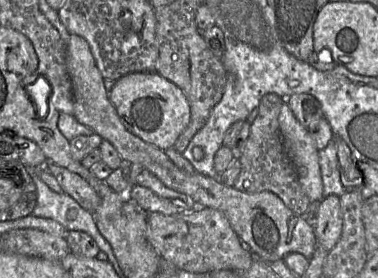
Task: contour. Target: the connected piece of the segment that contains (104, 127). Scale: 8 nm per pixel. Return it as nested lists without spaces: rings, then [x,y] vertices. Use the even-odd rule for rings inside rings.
[[[71,34],[66,45],[66,64],[74,98],[73,116],[80,123],[109,141],[124,161],[140,164],[165,186],[188,196],[197,207],[221,211],[242,243],[261,260],[273,262],[284,259],[287,254],[293,252],[304,255],[308,260],[311,259],[316,248],[316,237],[314,227],[305,217],[296,215],[272,192],[244,193],[222,184],[219,179],[213,179],[198,172],[188,174],[179,169],[163,150],[143,141],[125,127],[109,99],[109,93],[104,86],[105,78],[96,65],[88,42],[79,35]]]

